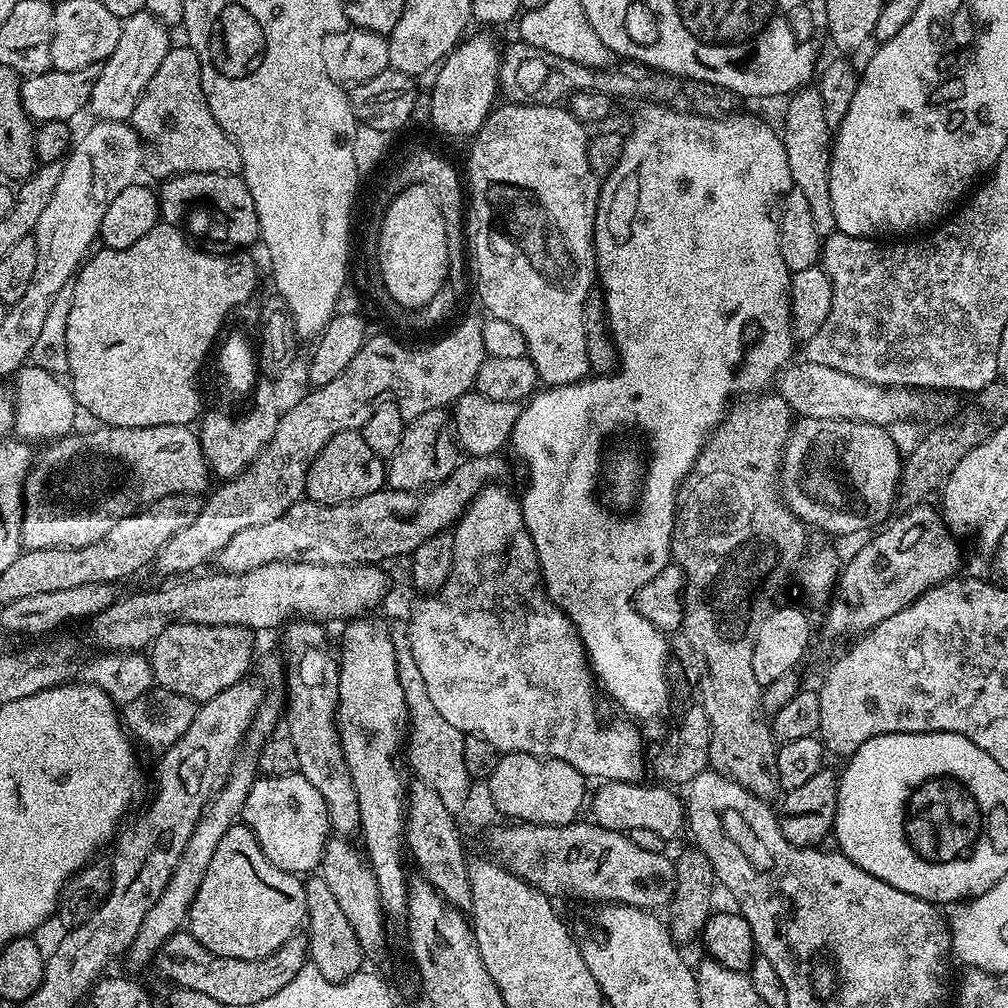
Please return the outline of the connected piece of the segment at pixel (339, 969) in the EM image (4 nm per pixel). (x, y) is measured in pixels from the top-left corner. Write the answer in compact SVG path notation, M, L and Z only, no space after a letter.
M319 874L313 875L305 883L304 889L308 907L306 934L310 963L320 971L322 978L340 984L365 967L366 953L358 942L358 934L354 934L350 922L346 919L346 914L342 914L338 907L338 898L334 898L334 893L330 891L330 886L326 886L323 878Z

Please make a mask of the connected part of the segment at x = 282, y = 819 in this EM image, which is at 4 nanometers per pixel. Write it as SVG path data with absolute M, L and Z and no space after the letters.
M299 772L257 778L250 786L250 794L246 794L242 823L258 838L262 854L274 866L297 874L312 874L319 869L324 843L330 839L328 811L322 794Z

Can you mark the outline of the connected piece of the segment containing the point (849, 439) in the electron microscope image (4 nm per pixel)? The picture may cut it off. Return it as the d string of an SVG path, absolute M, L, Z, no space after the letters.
M830 418L797 419L784 447L780 463L778 492L789 510L805 525L833 532L836 536L852 536L883 525L893 515L900 487L902 452L896 449L896 440L887 427L857 420L831 420Z

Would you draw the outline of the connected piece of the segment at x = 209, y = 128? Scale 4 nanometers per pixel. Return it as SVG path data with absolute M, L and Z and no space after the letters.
M187 46L169 47L166 58L162 58L162 66L158 66L158 74L150 78L146 90L140 96L138 106L134 106L131 126L140 135L144 149L143 167L148 168L159 178L181 176L187 172L230 172L242 173L242 154L238 146L214 122L214 114L210 114L210 106L206 102L206 94L202 90L202 70L200 59L195 50Z

